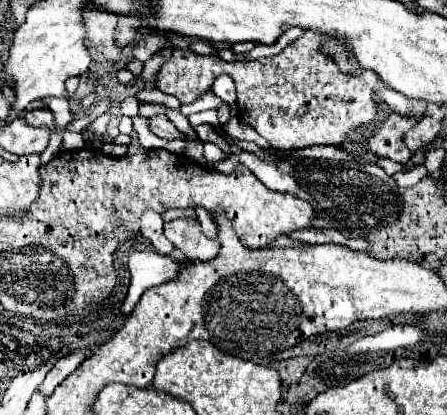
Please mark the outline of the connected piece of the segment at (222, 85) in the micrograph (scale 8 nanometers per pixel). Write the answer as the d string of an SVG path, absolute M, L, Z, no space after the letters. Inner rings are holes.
M230 76L217 77L212 86L212 91L227 104L236 102L235 84Z

